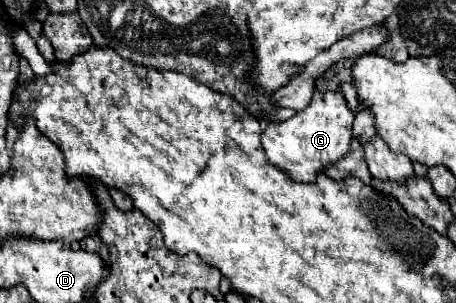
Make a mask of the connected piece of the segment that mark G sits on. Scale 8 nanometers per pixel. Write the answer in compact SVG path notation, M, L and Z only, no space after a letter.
M314 92L310 106L284 122L270 122L262 132L262 148L268 162L286 172L294 182L314 182L324 166L340 160L350 148L354 114L348 110L342 92Z

